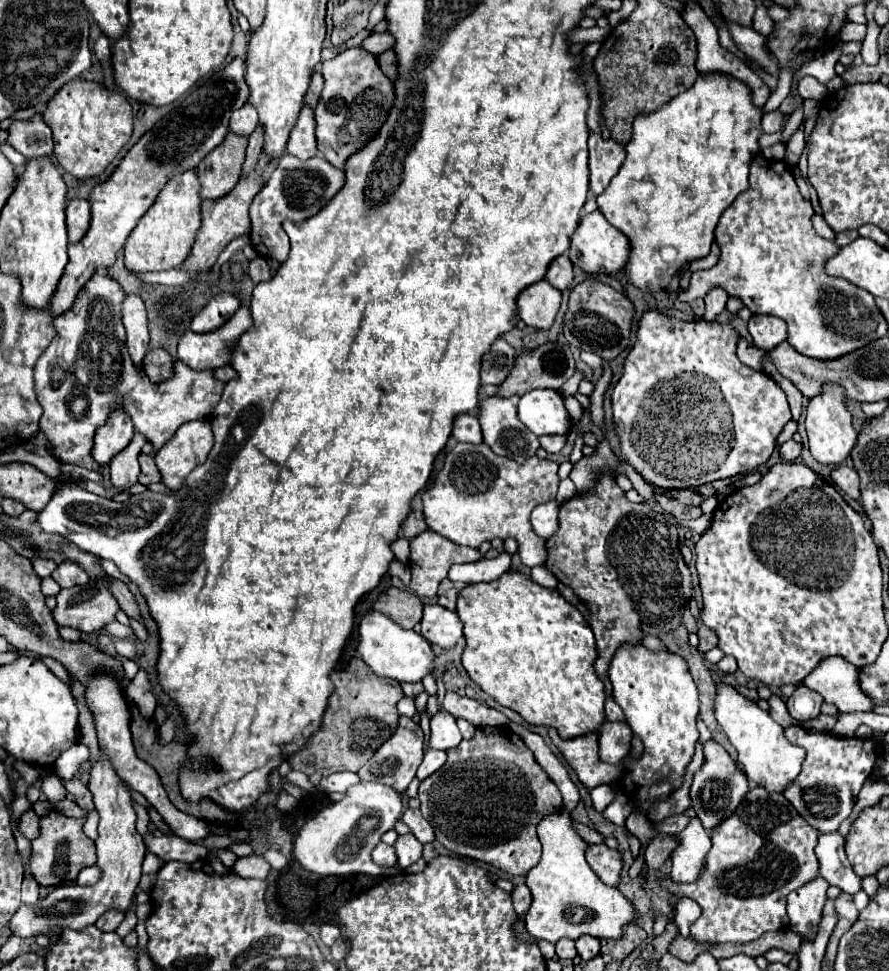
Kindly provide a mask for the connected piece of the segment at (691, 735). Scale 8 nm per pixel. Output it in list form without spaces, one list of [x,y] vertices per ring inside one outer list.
[[[622,643],[618,647],[618,651],[614,653],[614,659],[610,661],[608,675],[610,675],[612,687],[614,687],[614,701],[622,707],[622,711],[626,715],[626,723],[630,725],[632,733],[638,735],[644,743],[644,753],[638,761],[628,763],[628,759],[624,759],[626,773],[622,777],[622,785],[628,791],[634,791],[636,799],[648,799],[648,801],[666,799],[666,797],[670,797],[670,793],[674,793],[682,785],[682,775],[694,755],[694,745],[698,741],[698,729],[696,729],[698,689],[690,675],[688,663],[680,655],[676,655],[668,649],[648,651],[644,645]]]

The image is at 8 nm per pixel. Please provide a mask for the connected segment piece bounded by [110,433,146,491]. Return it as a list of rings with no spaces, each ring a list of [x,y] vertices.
[[[136,433],[134,439],[130,441],[130,447],[126,447],[126,451],[120,451],[110,461],[110,481],[112,481],[114,489],[126,491],[138,483],[138,475],[140,475],[138,455],[140,455],[140,449],[144,447],[144,443],[146,443],[146,439]]]

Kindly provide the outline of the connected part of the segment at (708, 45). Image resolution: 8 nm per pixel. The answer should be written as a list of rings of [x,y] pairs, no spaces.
[[[688,3],[686,5],[686,9],[682,11],[682,19],[692,27],[692,31],[694,31],[694,35],[696,35],[696,39],[698,39],[698,59],[696,59],[696,69],[700,71],[700,73],[709,73],[714,71],[728,71],[730,75],[734,75],[736,79],[740,79],[740,81],[744,81],[748,87],[752,87],[752,97],[754,97],[754,105],[758,105],[758,107],[762,107],[766,101],[768,101],[768,97],[770,97],[770,89],[768,89],[768,85],[740,59],[740,57],[736,57],[734,53],[730,53],[728,49],[724,49],[720,43],[718,43],[718,31],[716,31],[716,27],[714,27],[714,23],[710,21],[710,17],[700,9],[700,5],[698,3]]]

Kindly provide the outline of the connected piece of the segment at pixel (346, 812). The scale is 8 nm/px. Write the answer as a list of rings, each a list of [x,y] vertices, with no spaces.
[[[358,783],[350,787],[344,797],[302,825],[294,841],[294,857],[298,863],[320,877],[344,877],[344,875],[396,875],[400,871],[384,869],[370,857],[374,845],[380,843],[382,833],[394,827],[402,815],[400,793],[382,783]]]

